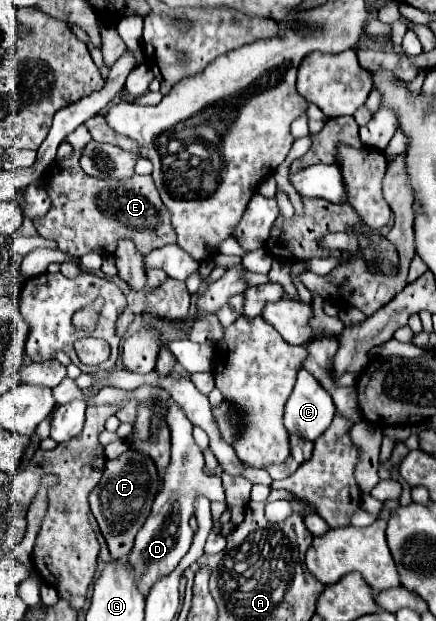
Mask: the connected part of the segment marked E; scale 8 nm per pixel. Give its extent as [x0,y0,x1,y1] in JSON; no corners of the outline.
[32,125,176,257]

